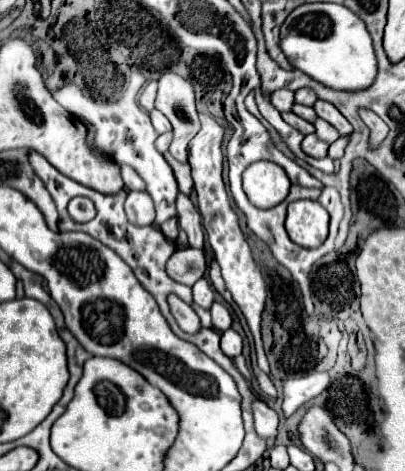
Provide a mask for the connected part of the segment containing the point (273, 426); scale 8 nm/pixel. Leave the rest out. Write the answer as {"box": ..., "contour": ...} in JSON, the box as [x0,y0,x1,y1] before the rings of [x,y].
{"box":[251,400,277,440],"contour":[[[253,400],[251,410],[255,416],[255,430],[259,436],[273,440],[277,436],[277,412],[269,408],[263,400]]]}

